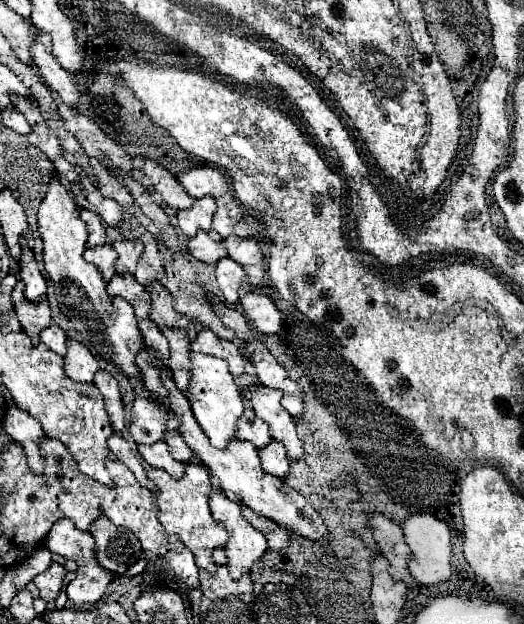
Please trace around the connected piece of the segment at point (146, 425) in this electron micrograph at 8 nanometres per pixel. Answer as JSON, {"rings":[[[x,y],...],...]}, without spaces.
{"rings":[[[136,396],[130,412],[130,432],[138,444],[154,444],[164,440],[168,410],[150,398]]]}

